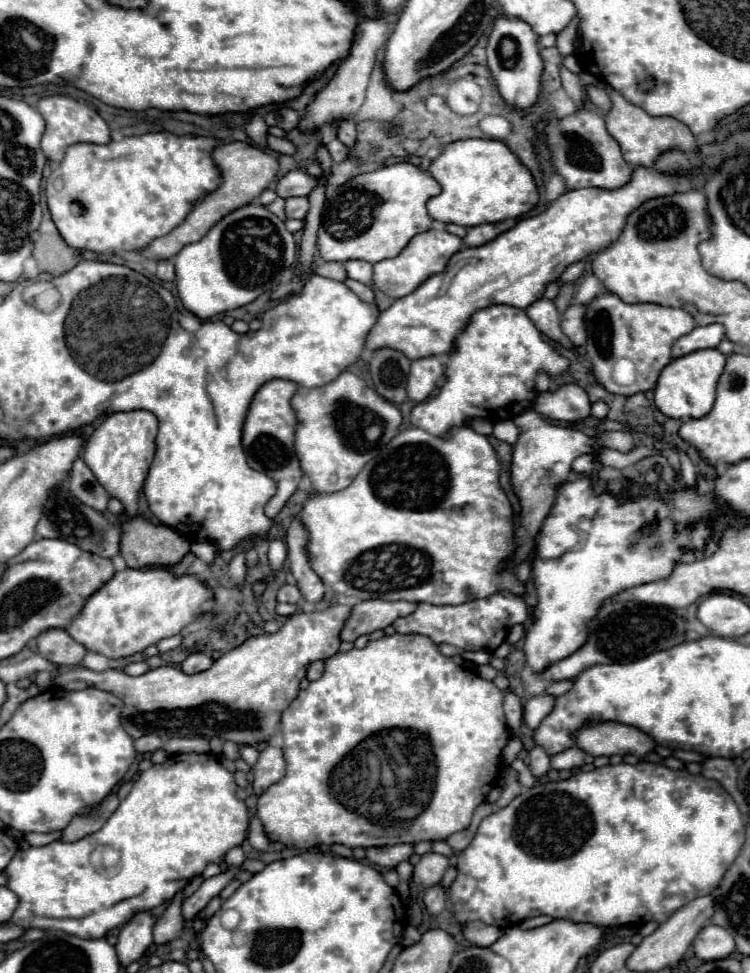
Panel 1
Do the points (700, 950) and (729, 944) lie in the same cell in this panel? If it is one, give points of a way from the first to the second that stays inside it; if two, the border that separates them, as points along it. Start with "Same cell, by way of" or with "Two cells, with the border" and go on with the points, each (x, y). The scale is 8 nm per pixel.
Same cell, by way of (714, 950)

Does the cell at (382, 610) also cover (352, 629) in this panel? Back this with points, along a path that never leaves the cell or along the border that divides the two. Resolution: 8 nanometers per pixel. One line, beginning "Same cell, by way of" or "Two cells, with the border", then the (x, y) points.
Same cell, by way of (357, 611)

